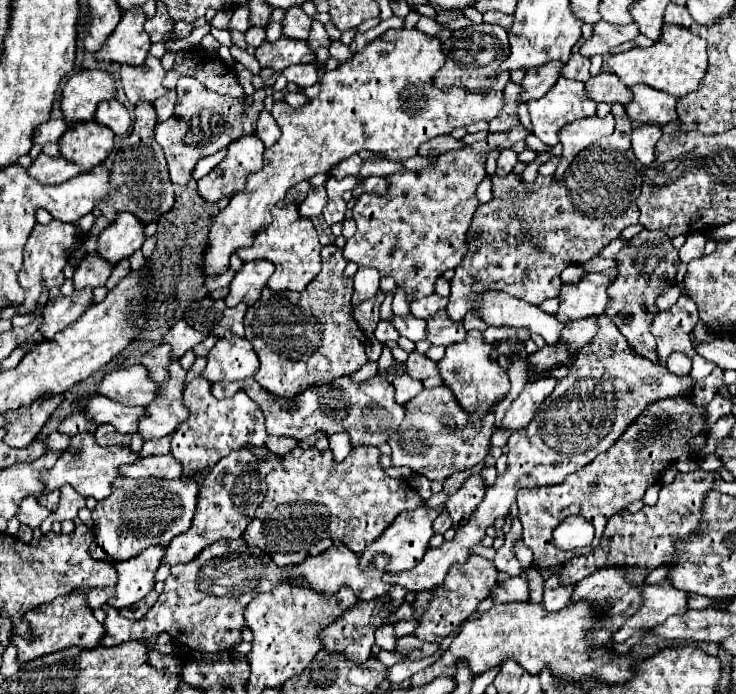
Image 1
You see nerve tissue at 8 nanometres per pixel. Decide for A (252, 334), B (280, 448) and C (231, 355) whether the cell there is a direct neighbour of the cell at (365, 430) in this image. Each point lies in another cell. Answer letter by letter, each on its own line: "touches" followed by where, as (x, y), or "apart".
A: touches (320, 384)
B: touches (285, 435)
C: touches (232, 381)

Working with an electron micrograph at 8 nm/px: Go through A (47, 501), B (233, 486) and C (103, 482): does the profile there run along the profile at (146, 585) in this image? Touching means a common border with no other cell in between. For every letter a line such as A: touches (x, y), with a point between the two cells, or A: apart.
A: apart
B: touches (164, 553)
C: apart

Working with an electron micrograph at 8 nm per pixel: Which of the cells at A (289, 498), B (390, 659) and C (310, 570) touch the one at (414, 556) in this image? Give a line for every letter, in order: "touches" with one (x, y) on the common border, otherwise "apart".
A: touches (390, 524)
B: apart
C: touches (372, 559)

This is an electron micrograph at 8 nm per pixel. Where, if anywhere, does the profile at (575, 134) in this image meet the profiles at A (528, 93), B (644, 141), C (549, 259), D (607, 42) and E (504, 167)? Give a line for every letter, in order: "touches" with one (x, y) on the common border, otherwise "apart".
A: apart
B: apart
C: touches (588, 145)
D: apart
E: apart

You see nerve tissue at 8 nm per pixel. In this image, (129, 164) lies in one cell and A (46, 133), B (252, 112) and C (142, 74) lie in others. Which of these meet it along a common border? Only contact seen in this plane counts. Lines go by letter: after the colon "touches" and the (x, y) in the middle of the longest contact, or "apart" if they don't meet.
A: apart
B: touches (163, 154)
C: touches (143, 101)

